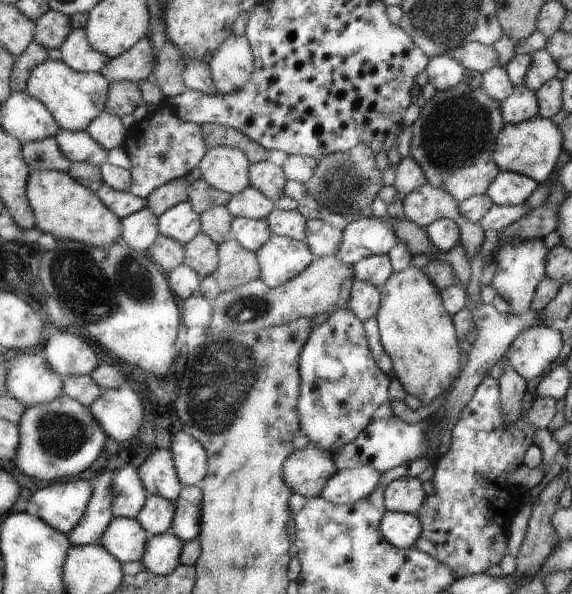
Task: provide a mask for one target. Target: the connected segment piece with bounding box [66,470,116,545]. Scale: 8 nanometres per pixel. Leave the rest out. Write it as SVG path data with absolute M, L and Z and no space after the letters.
M104 470L97 475L98 480L91 494L90 504L87 505L79 524L66 534L72 545L100 544L102 534L115 517L112 512L115 472L116 470Z

